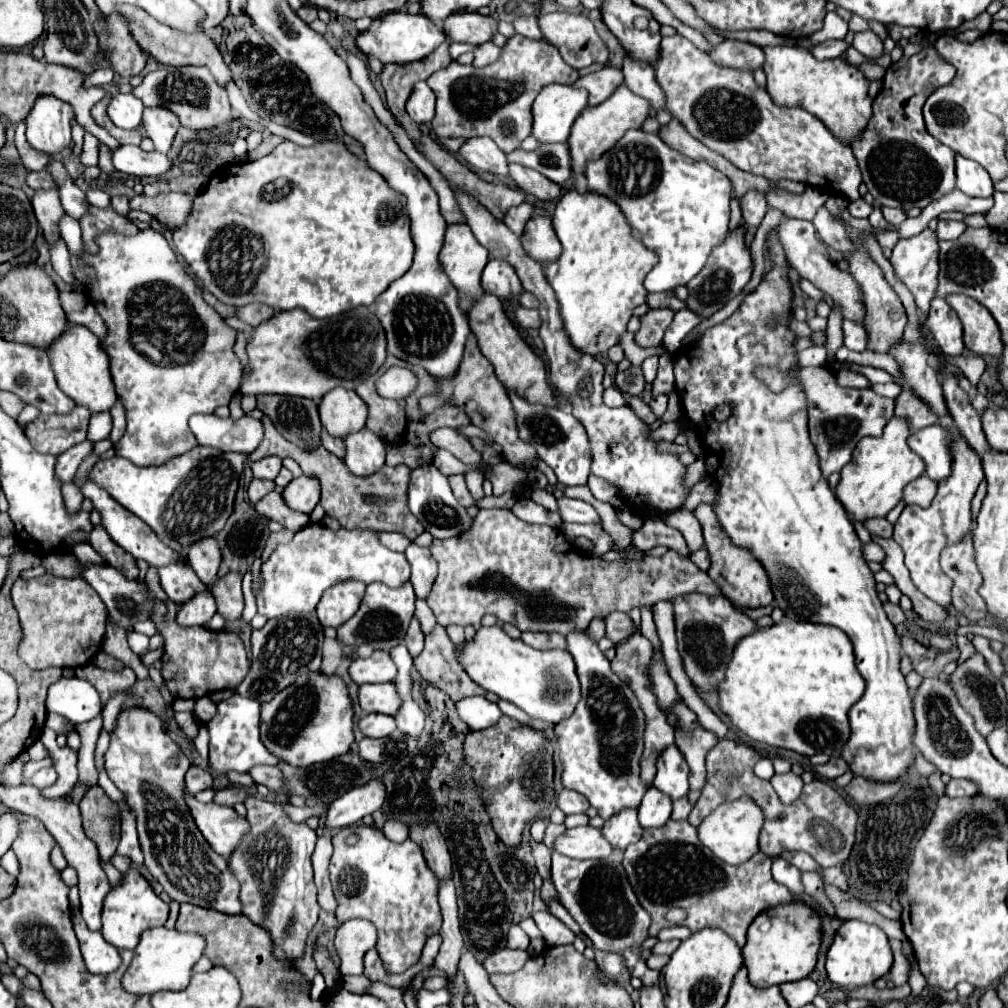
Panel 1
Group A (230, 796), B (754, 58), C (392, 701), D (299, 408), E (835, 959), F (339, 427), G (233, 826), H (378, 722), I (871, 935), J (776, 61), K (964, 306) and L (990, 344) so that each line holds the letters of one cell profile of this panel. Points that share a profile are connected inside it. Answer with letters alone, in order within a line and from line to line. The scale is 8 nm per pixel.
A
B
C
D
E I
F
G
H
J
K L

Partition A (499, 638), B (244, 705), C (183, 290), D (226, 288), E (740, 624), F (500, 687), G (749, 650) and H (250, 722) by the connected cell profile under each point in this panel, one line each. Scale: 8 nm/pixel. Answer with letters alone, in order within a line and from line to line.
A F
B H
C
D
E
G

